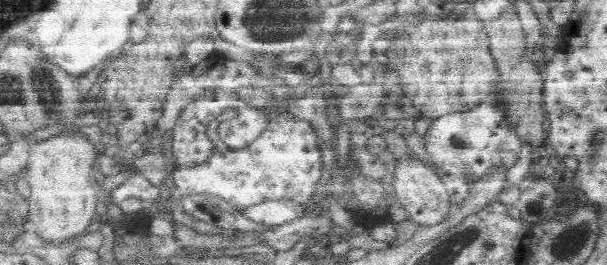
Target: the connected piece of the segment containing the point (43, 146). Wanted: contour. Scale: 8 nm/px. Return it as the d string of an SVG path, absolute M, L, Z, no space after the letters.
M81 133L61 134L61 136L50 137L46 140L36 142L31 147L28 167L25 170L26 180L31 188L29 194L29 224L31 229L39 235L39 238L47 244L70 247L72 240L86 233L87 226L91 224L97 206L97 193L93 188L92 180L87 180L91 174L95 175L95 156L100 147L89 143L88 139Z

